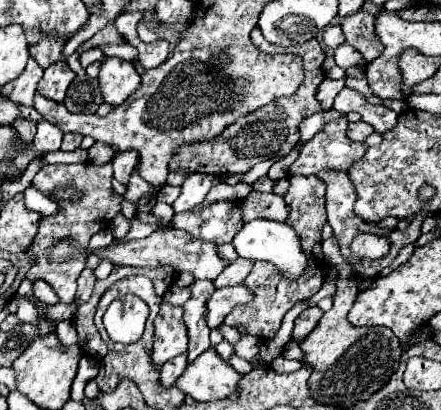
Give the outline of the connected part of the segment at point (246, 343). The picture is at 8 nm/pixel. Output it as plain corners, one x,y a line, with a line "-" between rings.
237,326
237,330
239,330
239,334
241,334
241,338
239,338
241,342
235,344
235,354
241,356
241,358
245,358
247,362
251,362
253,368
259,368
259,366
253,362
253,358
259,354
261,340
255,338
255,336
249,336
247,330
245,330
245,326

